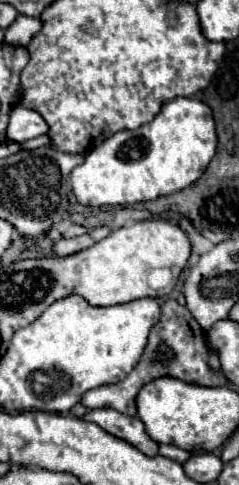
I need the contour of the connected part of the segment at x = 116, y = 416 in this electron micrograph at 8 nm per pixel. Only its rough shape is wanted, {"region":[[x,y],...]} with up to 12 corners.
{"region":[[92,409],[82,419],[134,445],[158,453],[138,417],[114,409]]}

